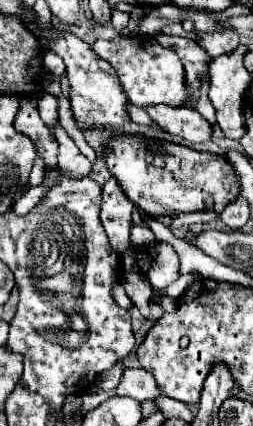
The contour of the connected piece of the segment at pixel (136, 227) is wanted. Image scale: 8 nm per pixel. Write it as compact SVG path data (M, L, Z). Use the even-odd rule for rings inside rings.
M132 224L132 230L130 232L132 232L130 234L132 244L148 244L148 242L154 242L156 240L154 234L152 234L152 230L148 226L144 226L144 224Z

